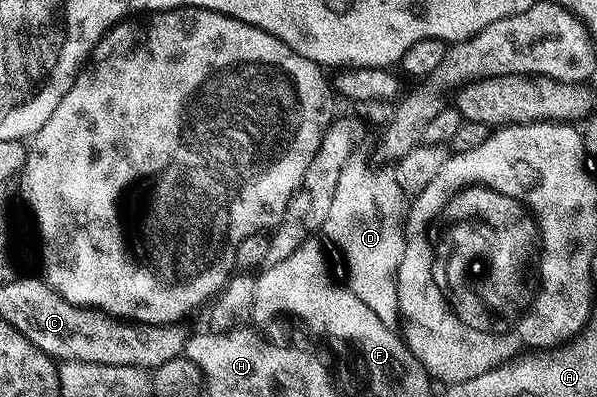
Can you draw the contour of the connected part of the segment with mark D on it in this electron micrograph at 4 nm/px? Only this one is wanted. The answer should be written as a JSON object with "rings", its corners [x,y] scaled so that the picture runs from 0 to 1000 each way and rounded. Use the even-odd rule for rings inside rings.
{"rings":[[[657,438],[598,441],[593,451],[571,451],[541,574],[543,599],[575,645],[581,720],[625,781],[635,809],[653,819],[667,811],[672,788],[665,680],[678,635],[680,549],[682,494]]]}

